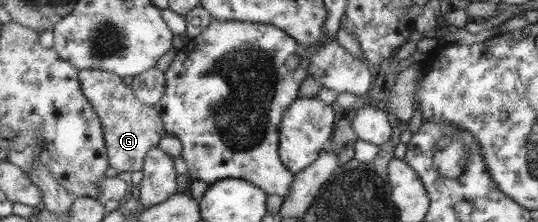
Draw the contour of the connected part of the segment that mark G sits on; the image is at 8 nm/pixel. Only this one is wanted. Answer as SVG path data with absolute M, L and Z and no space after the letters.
M81 70L79 77L88 100L101 118L110 166L118 172L143 171L145 158L168 134L157 108L137 99L136 92L123 79L109 71Z

